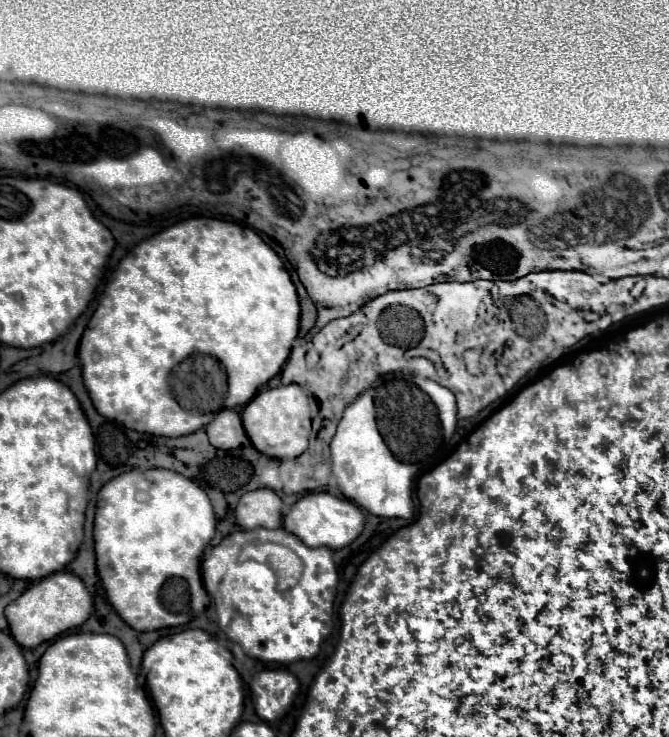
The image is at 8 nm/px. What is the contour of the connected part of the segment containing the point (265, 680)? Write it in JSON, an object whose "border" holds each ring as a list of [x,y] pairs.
{"border":[[[266,669],[252,679],[250,691],[258,717],[274,721],[280,719],[292,705],[298,691],[298,679],[286,669]]]}

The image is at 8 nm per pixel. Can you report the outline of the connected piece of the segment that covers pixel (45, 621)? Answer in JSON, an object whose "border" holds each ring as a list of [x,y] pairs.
{"border":[[[70,571],[52,573],[32,583],[16,601],[6,607],[10,633],[18,645],[34,649],[44,641],[52,641],[64,631],[80,627],[92,613],[92,597],[82,579]]]}

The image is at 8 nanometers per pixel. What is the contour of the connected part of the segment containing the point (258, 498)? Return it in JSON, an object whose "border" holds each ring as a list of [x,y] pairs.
{"border":[[[272,489],[244,493],[236,507],[236,523],[242,529],[282,527],[282,499]]]}

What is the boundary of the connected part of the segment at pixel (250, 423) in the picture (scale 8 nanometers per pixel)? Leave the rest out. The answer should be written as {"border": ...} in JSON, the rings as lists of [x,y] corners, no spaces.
{"border":[[[280,385],[260,391],[242,411],[242,425],[254,447],[274,459],[292,459],[306,451],[312,429],[308,397],[300,385]]]}

